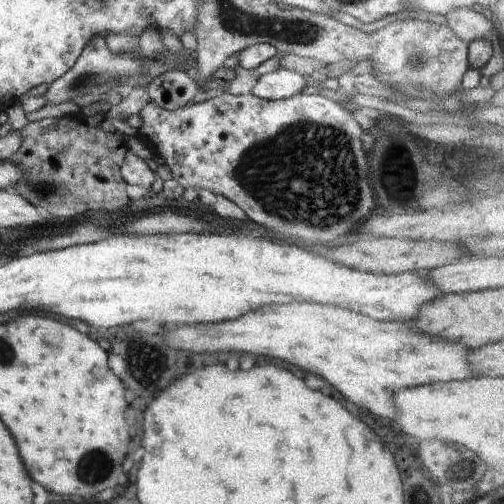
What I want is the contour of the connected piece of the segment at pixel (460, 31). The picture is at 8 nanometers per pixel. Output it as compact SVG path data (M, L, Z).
M454 8L452 12L443 17L446 21L445 25L467 45L480 40L480 38L482 40L495 39L494 36L491 37L493 34L492 24L495 24L494 20L488 20L486 16L472 8Z

